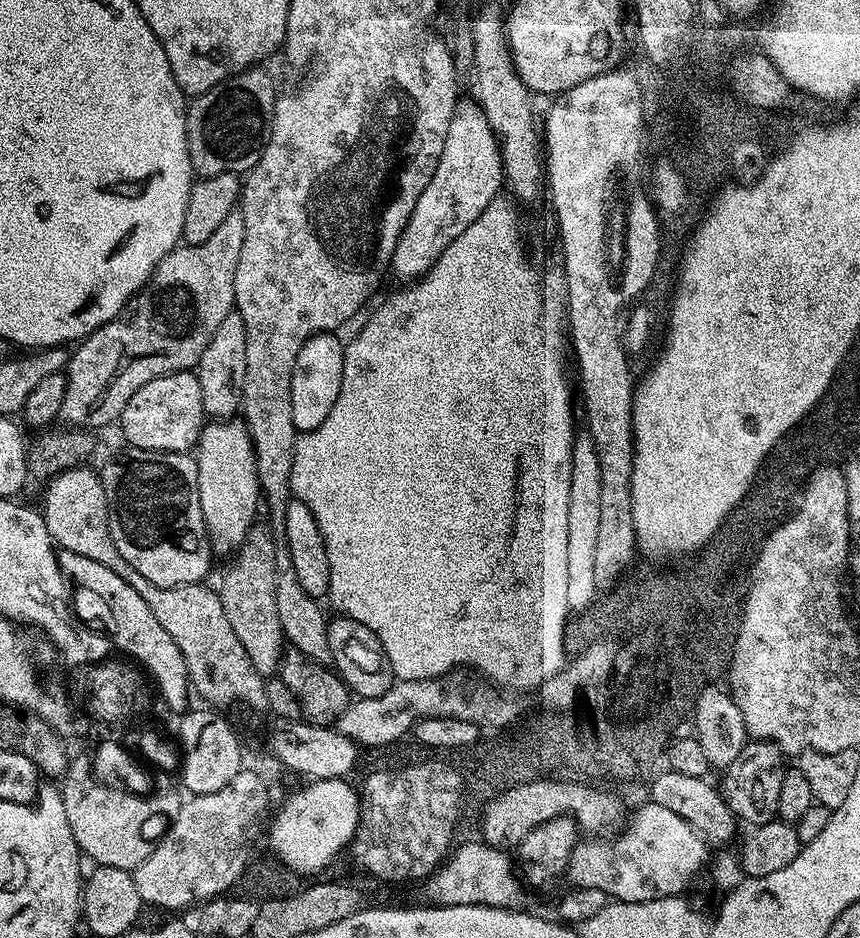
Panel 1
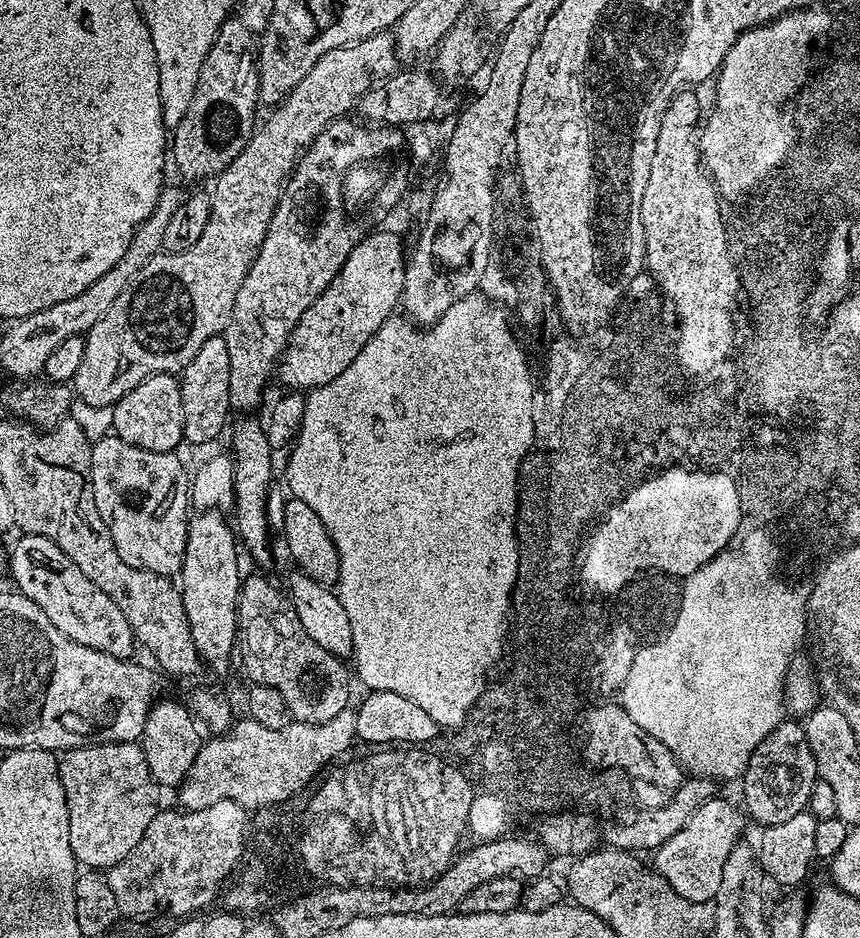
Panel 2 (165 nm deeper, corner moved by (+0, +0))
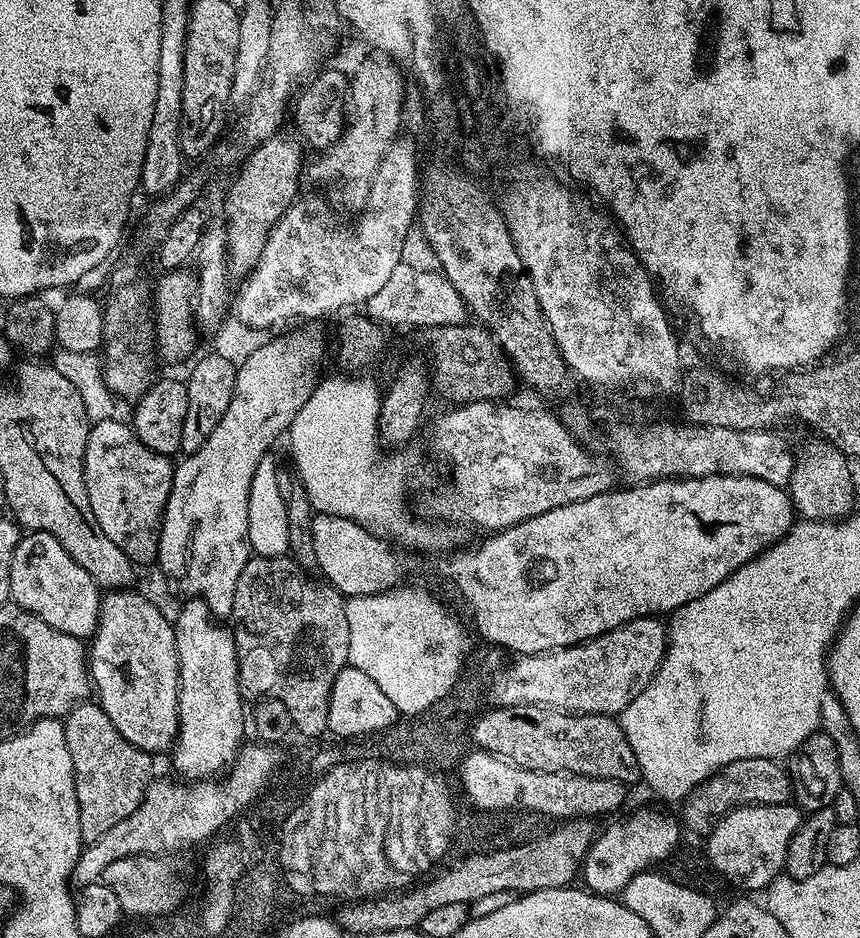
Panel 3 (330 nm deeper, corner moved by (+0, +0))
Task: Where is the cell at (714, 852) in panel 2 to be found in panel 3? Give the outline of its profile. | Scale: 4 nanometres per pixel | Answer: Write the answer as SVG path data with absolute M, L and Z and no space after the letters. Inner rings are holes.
M795 803L751 804L721 816L707 833L706 857L711 869L740 888L767 889L775 876L784 872L790 838L798 830L802 812Z

